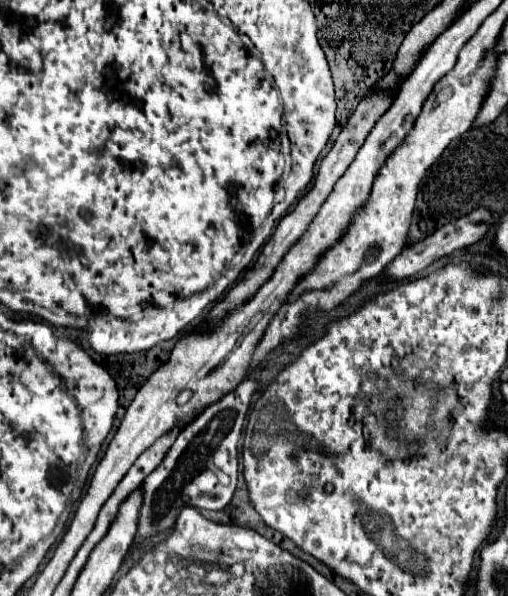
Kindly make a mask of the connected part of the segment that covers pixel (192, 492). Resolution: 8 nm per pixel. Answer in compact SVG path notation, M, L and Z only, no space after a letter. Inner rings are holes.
M244 379L236 393L228 393L228 397L220 401L220 405L212 405L208 413L202 413L196 421L192 421L192 425L186 425L180 431L164 461L144 479L144 505L140 509L138 533L134 537L134 543L160 531L172 529L176 513L180 513L180 509L186 505L218 511L230 503L238 477L238 441L250 407L250 399L256 391L258 383L254 379ZM220 471L230 477L230 485L218 483Z

